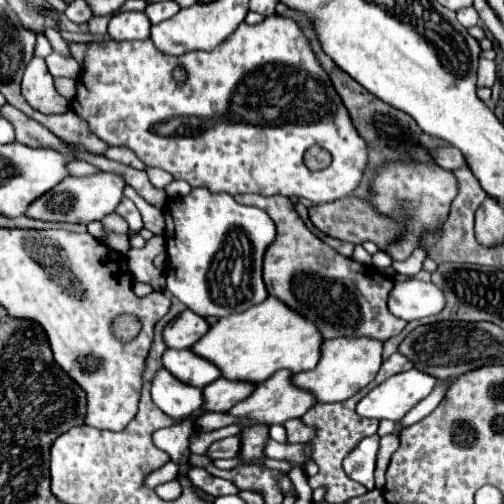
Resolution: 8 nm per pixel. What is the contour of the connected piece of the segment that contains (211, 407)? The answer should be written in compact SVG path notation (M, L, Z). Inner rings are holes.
M219 377L217 381L209 383L203 389L205 395L205 403L203 403L203 411L211 411L211 413L225 413L229 411L235 403L243 401L249 393L253 391L251 383L229 383L227 379Z

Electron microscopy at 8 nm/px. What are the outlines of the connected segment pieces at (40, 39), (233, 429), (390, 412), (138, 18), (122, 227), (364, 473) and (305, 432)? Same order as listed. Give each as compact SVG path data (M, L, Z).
M37 33L35 55L37 55L37 57L41 57L41 59L45 59L45 57L47 57L47 55L51 55L51 53L53 53L53 47L51 47L49 39L45 37L45 33Z
M227 425L207 433L195 431L190 438L189 450L195 454L205 454L213 441L229 437L229 435L239 435L239 431L241 431L239 425Z
M419 369L397 373L385 379L375 389L371 389L359 401L357 413L361 417L371 417L371 419L399 421L421 399L425 399L435 385L437 385L437 379Z
M125 11L111 17L107 33L113 41L143 41L149 37L149 29L151 21L145 13Z
M117 213L107 215L105 219L101 219L101 223L103 223L103 229L105 229L107 233L129 233L127 223L121 221L121 217L119 217Z
M371 435L371 437L365 437L343 461L345 473L353 481L365 485L367 489L375 489L373 471L377 463L377 451L379 451L379 435Z
M289 419L285 423L287 429L287 443L307 443L313 439L313 427L305 427L301 419Z

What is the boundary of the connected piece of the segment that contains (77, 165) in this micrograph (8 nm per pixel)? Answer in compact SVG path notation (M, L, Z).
M73 159L69 163L67 163L67 169L72 176L79 177L100 172L99 168L77 159Z

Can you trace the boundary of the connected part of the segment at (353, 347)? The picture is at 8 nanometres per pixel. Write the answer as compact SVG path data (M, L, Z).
M341 337L341 339L325 341L321 345L321 359L317 367L313 371L295 373L291 377L291 383L299 389L309 391L321 403L345 401L375 379L381 367L381 349L383 349L383 343L375 339L343 339Z

